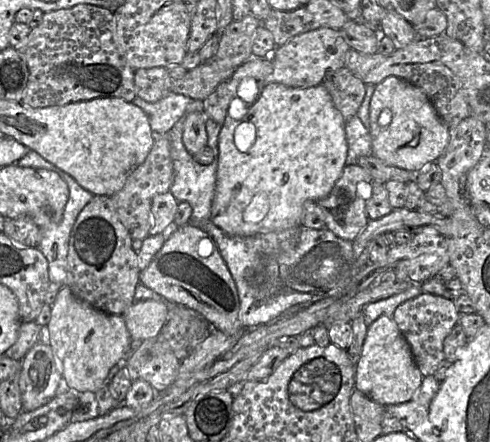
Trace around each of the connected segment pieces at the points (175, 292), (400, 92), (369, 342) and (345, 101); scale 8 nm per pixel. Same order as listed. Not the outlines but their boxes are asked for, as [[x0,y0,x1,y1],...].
[[140,226,244,336],[370,76,449,173],[355,315,424,406],[321,67,366,120]]

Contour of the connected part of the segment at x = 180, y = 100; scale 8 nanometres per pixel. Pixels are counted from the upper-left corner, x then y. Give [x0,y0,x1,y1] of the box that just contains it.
[132,92,194,134]

